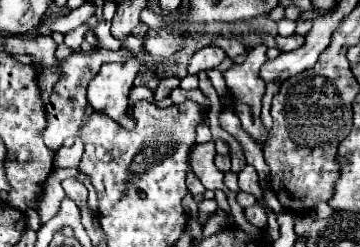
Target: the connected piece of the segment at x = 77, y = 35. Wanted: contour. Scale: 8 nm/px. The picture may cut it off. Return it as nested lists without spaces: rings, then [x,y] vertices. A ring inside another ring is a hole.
[[[82,24],[80,28],[64,34],[64,44],[70,46],[70,48],[76,52],[76,50],[80,48],[80,44],[84,42],[84,34],[86,34],[86,32],[88,32],[88,24]]]

